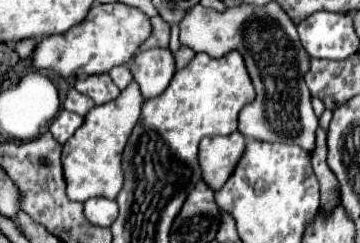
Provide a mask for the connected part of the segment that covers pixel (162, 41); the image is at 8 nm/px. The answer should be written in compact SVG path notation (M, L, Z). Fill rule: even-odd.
M152 17L152 27L154 27L154 35L150 35L150 39L146 39L146 43L140 47L140 51L152 49L152 47L162 47L162 49L168 47L170 25L162 17Z

